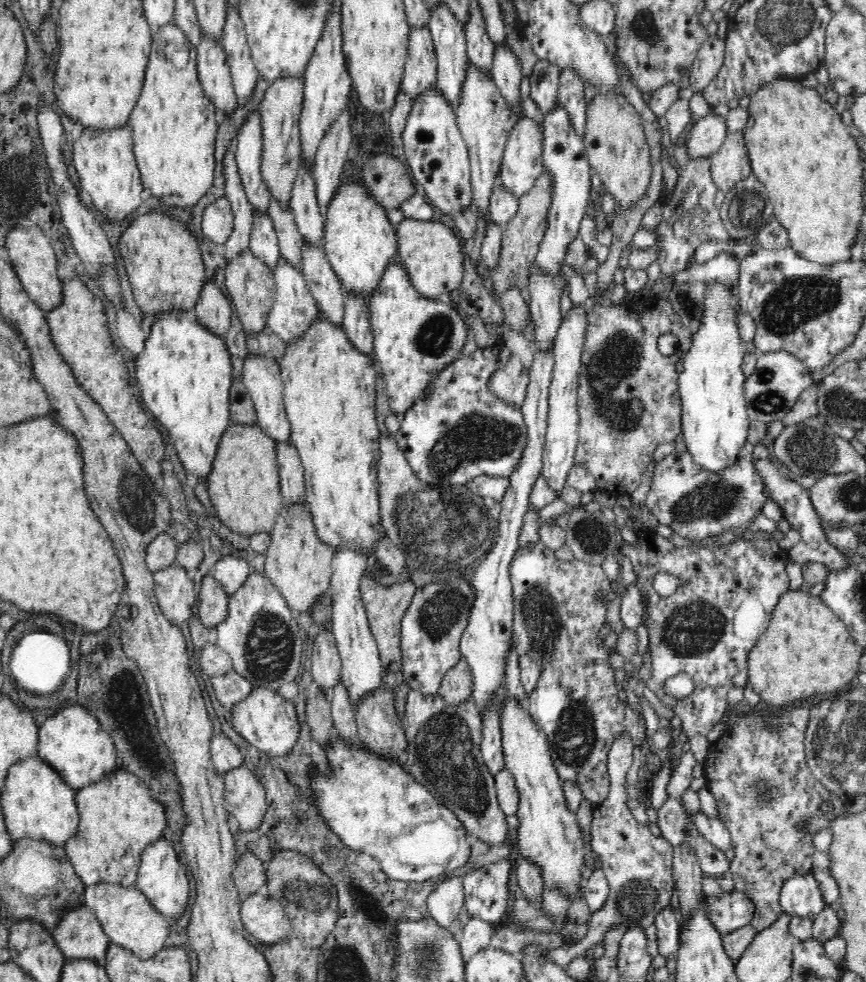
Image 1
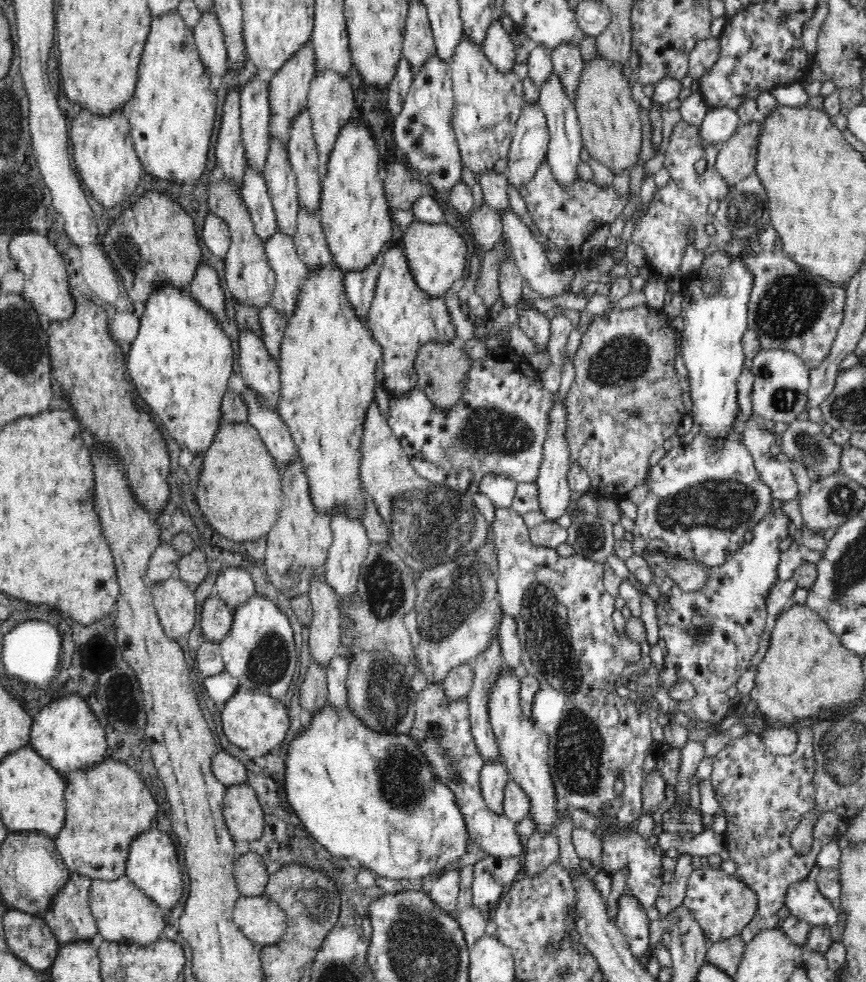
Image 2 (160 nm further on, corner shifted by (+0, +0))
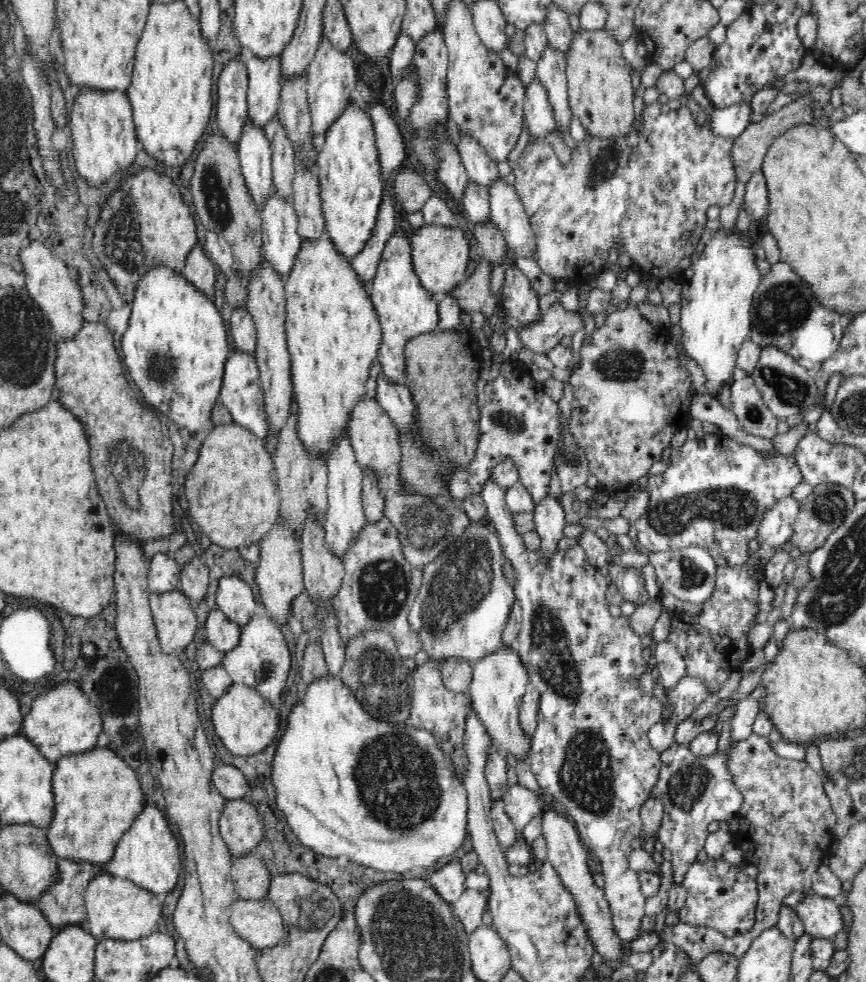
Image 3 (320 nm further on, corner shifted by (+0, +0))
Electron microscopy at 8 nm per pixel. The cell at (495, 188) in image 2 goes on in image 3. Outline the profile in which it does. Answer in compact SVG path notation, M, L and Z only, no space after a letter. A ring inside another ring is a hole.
M459 133L457 150L470 182L488 187L499 178L496 162L487 156L474 137Z

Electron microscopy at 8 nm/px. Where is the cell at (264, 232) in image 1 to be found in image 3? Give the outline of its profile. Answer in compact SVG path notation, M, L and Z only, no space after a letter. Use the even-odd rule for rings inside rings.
M250 114L242 128L237 148L247 191L260 208L274 190L272 152L264 128L252 123Z

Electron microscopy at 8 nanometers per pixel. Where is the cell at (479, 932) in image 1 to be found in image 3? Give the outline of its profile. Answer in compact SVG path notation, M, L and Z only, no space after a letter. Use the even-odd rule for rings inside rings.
M466 887L460 898L452 903L454 914L460 919L468 934L482 924L482 912L487 908L487 894Z

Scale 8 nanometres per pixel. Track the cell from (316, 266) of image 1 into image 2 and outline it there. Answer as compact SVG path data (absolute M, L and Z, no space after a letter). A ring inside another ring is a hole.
M303 207L298 210L296 232L292 237L299 258L310 270L330 266L334 261L319 216Z

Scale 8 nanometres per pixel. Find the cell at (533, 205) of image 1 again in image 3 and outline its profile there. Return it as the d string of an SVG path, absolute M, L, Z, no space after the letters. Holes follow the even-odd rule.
M481 260L471 275L462 281L449 294L457 302L461 311L482 311L488 319L495 319L496 305L499 298L494 298L490 291L490 272L492 264L487 260Z

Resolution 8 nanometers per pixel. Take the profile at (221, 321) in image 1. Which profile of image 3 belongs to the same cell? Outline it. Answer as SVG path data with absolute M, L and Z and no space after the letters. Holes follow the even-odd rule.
M200 246L193 248L184 264L180 274L186 277L196 288L205 294L214 292L214 282L216 282L216 268L204 253Z

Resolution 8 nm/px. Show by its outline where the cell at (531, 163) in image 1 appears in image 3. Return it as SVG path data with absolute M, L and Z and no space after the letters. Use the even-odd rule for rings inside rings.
M536 76L525 86L523 106L524 127L528 127L531 139L545 138L548 132L555 130L554 109L551 108L546 87Z

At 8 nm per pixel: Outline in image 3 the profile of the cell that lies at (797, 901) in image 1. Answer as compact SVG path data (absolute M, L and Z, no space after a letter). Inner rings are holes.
M814 892L795 906L795 911L803 922L804 932L813 938L825 938L833 942L847 923L846 911L834 899L818 896Z

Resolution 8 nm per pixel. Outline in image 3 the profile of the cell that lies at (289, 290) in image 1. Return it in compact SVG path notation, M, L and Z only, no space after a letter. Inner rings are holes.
M275 190L260 207L262 222L262 254L266 261L286 279L301 251L303 238L298 234L298 215L292 199L284 199Z

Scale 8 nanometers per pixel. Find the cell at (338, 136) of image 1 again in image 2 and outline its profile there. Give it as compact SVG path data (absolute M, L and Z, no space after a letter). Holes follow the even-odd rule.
M329 68L315 70L314 78L312 78L309 86L309 100L306 111L310 113L312 120L314 139L316 140L320 159L319 171L321 179L325 178L329 156L333 152L334 144L337 143L342 128L351 120L354 108L352 85L350 85L350 81L345 75Z

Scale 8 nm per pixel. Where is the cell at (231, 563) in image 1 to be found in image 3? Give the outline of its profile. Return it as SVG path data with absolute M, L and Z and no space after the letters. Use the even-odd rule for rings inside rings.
M225 576L219 580L216 603L217 609L240 628L261 612L251 586L236 576Z

